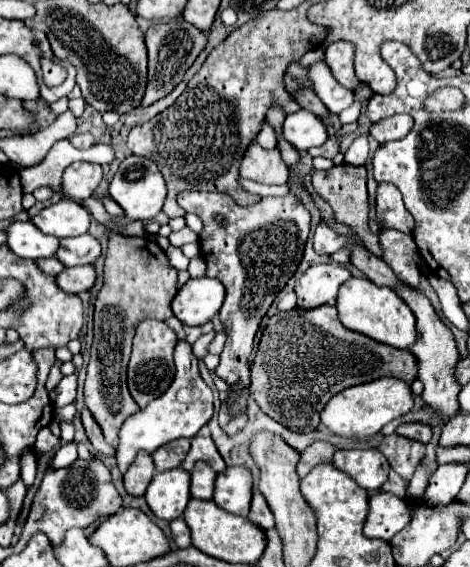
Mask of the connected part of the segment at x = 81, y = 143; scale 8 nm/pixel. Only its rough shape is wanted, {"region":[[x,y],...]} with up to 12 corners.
{"region":[[75,133],[69,139],[77,149],[95,145],[91,133]]}

